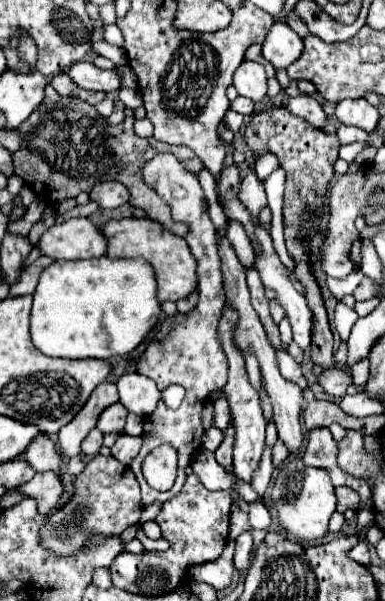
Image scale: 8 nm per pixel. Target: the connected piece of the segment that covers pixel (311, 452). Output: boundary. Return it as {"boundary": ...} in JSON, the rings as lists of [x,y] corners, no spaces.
{"boundary":[[[313,428],[307,430],[307,444],[301,452],[301,458],[307,466],[327,470],[333,486],[349,486],[357,490],[361,496],[369,496],[369,484],[365,480],[355,480],[353,476],[347,476],[337,464],[335,464],[335,440],[327,428]]]}

